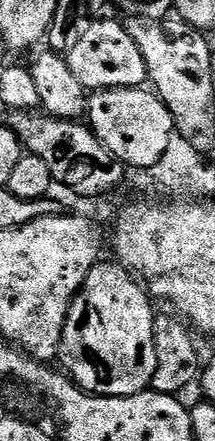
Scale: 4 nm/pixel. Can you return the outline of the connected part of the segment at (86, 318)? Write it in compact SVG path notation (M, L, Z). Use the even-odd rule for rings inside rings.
M101 261L92 267L86 277L86 281L80 286L80 292L74 297L74 301L70 305L70 313L66 317L66 325L62 329L58 363L66 372L68 378L76 382L77 387L81 391L89 391L91 395L137 395L139 391L149 390L152 378L154 377L154 369L158 365L158 357L154 353L154 325L156 324L156 315L154 314L154 310L152 311L154 303L147 290L137 282L133 272L129 268L120 266L119 262L111 262Z

